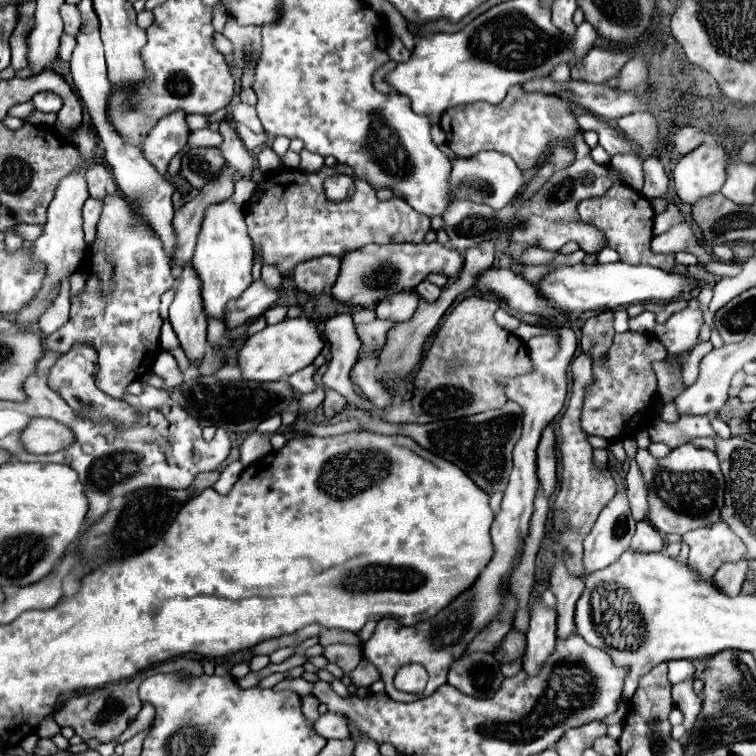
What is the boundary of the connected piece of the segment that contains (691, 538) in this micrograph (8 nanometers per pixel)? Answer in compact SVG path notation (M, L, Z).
M723 520L711 524L709 528L687 532L683 540L691 548L687 566L697 574L699 580L709 580L721 564L741 560L745 554L745 544L737 540Z

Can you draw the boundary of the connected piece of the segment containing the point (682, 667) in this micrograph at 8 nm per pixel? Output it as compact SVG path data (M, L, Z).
M671 660L671 662L667 662L667 666L669 666L669 680L673 684L687 680L689 676L695 674L695 668L689 660Z

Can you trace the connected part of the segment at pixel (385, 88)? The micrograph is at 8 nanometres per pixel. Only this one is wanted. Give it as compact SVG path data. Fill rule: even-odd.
M389 62L389 64L385 64L385 66L381 66L377 72L375 72L375 88L379 90L379 92L393 92L393 88L389 86L389 84L385 84L387 80L385 80L385 74L389 72L389 70L393 70L395 68L395 62Z

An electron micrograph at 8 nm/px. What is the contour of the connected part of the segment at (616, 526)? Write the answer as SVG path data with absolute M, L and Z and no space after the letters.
M617 492L615 498L603 508L603 512L599 514L593 530L589 532L589 536L585 538L583 546L585 546L585 556L583 556L583 576L589 576L591 572L603 570L609 564L613 564L625 550L629 550L633 532L635 532L635 520L631 516L629 510L629 502L627 502L627 494L625 492Z

